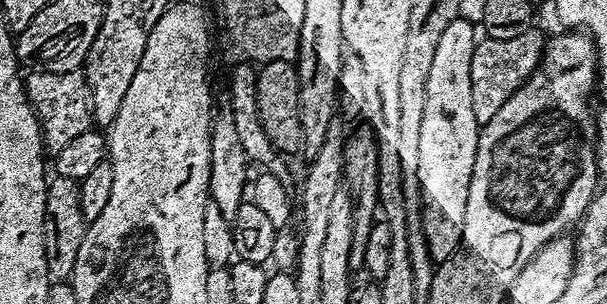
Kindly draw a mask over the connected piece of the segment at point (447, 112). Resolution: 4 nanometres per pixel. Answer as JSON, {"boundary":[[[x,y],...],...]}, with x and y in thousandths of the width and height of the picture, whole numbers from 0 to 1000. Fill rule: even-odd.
{"boundary":[[[758,56],[736,82],[717,158],[717,204],[703,263],[703,349],[697,355],[697,428],[690,434],[690,595],[700,776],[720,872],[745,845],[759,806],[759,730],[783,543],[789,408],[776,345],[779,102],[781,79]]]}

